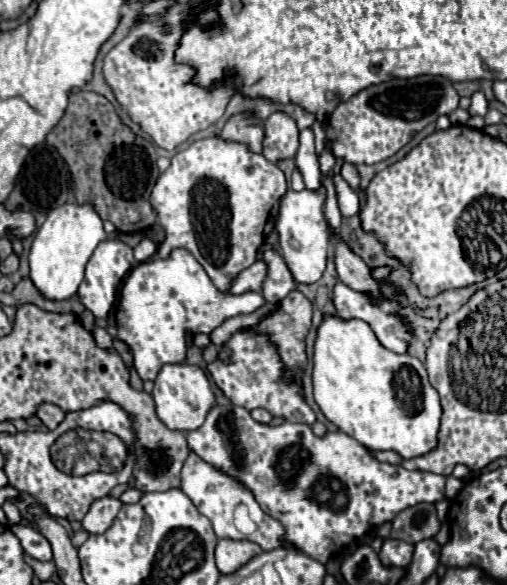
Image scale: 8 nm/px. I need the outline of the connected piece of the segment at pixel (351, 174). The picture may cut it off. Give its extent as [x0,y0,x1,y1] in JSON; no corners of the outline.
[341,164,359,190]

